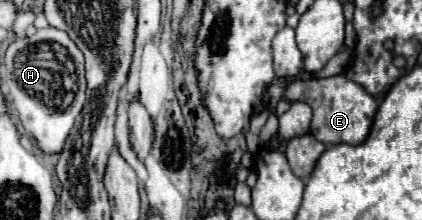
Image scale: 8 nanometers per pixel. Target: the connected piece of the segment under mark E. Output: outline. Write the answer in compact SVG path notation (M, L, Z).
M332 75L324 79L310 79L310 81L294 81L288 85L284 99L304 101L312 107L314 117L312 117L310 133L326 145L336 145L336 143L360 145L370 133L370 127L378 109L378 101L362 85L356 85L344 75Z

